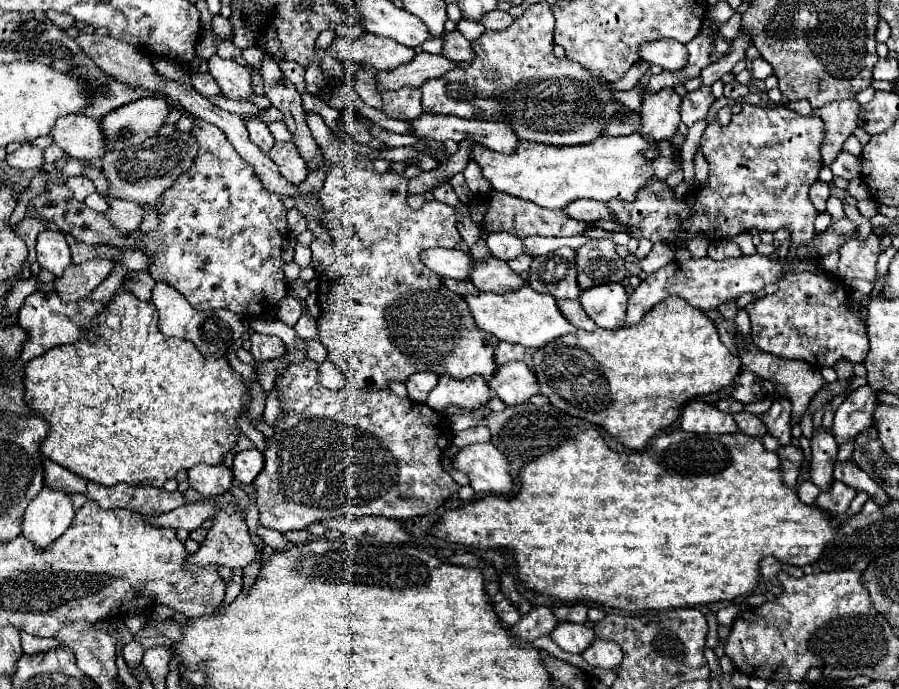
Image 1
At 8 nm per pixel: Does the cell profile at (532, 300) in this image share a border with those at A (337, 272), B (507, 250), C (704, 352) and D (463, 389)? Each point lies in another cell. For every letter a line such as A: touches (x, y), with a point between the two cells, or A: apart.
A: touches (475, 322)
B: apart
C: touches (555, 338)
D: apart

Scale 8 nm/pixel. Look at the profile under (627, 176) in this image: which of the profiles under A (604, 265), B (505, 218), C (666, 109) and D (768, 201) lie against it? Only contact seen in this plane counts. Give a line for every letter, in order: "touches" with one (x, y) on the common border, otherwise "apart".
A: apart
B: touches (525, 199)
C: touches (652, 141)
D: touches (637, 192)

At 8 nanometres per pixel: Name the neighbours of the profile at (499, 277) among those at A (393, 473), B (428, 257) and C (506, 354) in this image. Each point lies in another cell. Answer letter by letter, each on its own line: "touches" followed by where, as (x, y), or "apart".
A: apart
B: touches (469, 270)
C: apart

